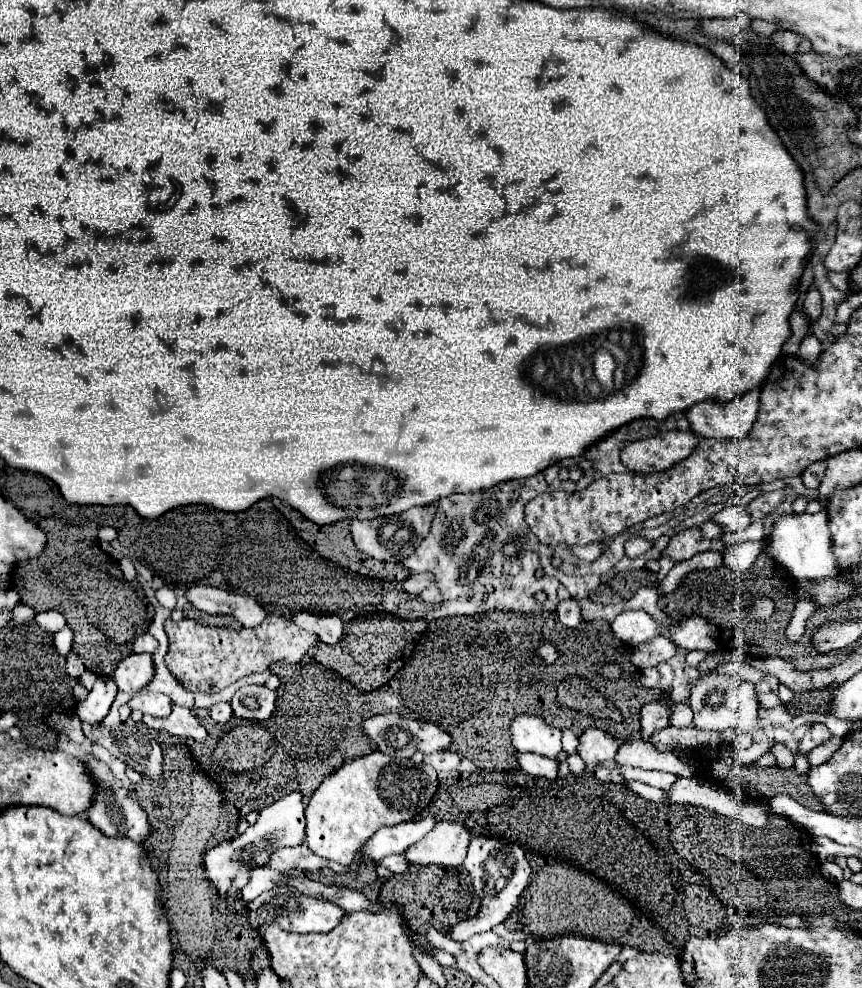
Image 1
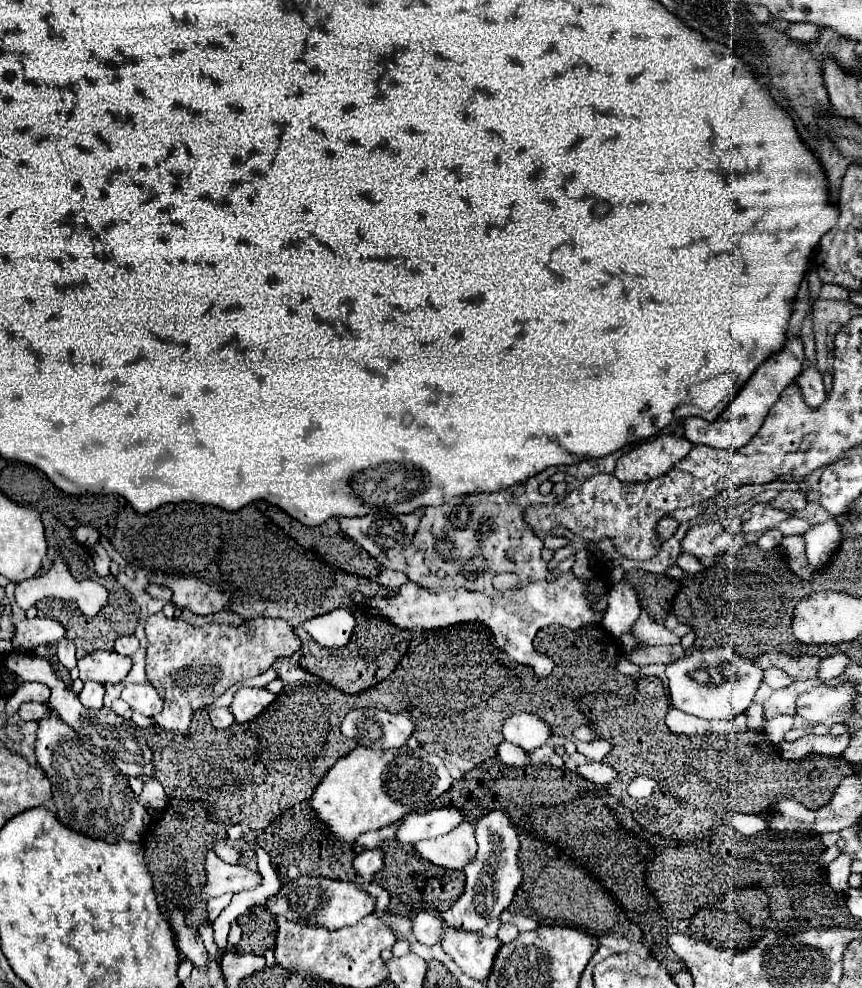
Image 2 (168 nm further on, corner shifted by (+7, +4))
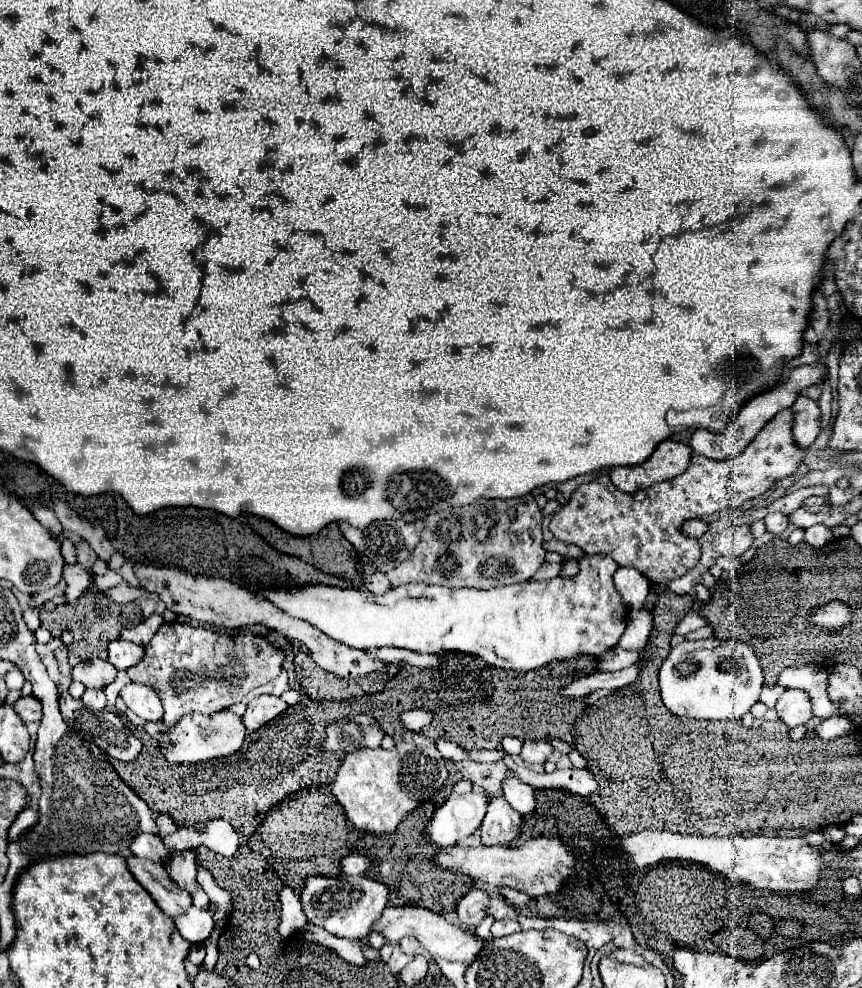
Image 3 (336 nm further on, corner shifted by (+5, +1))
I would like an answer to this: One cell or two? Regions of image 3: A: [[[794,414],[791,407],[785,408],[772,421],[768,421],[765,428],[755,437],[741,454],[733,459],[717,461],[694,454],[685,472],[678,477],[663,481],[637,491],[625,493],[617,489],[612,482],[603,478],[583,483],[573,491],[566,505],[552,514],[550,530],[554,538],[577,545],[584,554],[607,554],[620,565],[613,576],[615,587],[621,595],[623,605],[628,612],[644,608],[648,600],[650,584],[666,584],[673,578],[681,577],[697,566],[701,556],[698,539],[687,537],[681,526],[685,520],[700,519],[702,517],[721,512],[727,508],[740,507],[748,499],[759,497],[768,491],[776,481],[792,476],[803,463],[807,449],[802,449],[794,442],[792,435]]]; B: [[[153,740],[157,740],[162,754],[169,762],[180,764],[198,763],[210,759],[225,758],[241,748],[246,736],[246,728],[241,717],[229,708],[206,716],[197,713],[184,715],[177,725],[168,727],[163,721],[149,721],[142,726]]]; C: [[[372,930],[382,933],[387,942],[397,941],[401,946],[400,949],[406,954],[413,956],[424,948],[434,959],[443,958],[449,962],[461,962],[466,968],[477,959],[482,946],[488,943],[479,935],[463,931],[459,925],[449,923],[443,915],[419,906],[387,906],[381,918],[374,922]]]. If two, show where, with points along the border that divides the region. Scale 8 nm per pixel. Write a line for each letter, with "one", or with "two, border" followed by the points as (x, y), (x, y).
A: two, border (620, 567), (636, 568), (651, 582)
B: one
C: two, border (398, 942), (401, 938), (411, 935), (417, 939), (422, 947)

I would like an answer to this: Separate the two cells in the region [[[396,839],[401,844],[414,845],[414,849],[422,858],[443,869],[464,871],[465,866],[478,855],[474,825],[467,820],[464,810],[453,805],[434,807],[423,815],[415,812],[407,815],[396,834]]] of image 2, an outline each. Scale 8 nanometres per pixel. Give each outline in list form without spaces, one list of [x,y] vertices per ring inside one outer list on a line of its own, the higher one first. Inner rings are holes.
[[[453,805],[434,807],[423,815],[412,813],[404,817],[396,839],[401,844],[414,845],[422,840],[430,840],[450,834],[467,820],[464,810]]]
[[[468,820],[450,834],[439,838],[422,840],[414,844],[422,858],[443,869],[464,871],[465,866],[478,855],[474,825]]]

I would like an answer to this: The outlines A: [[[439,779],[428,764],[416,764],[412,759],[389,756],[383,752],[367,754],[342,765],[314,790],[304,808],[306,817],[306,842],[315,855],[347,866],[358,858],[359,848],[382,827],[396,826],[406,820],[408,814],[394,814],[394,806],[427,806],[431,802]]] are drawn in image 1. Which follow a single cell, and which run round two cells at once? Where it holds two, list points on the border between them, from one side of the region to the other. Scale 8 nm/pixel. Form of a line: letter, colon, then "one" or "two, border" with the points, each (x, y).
A: one

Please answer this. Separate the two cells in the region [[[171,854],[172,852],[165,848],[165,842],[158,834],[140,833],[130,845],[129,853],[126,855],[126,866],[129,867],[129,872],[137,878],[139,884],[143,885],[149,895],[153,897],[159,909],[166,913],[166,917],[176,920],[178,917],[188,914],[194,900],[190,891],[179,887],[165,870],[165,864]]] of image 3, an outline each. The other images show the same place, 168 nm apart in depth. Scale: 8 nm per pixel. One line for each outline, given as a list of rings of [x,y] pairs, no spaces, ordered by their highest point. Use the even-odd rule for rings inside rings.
[[[140,833],[130,845],[129,853],[165,865],[172,852],[165,848],[165,842],[158,834]]]
[[[128,853],[126,866],[129,867],[129,872],[137,878],[139,884],[143,885],[153,897],[159,909],[166,913],[166,917],[176,920],[188,914],[190,907],[193,906],[193,896],[190,891],[179,887],[171,879],[165,870],[165,865],[158,865],[154,861]]]

